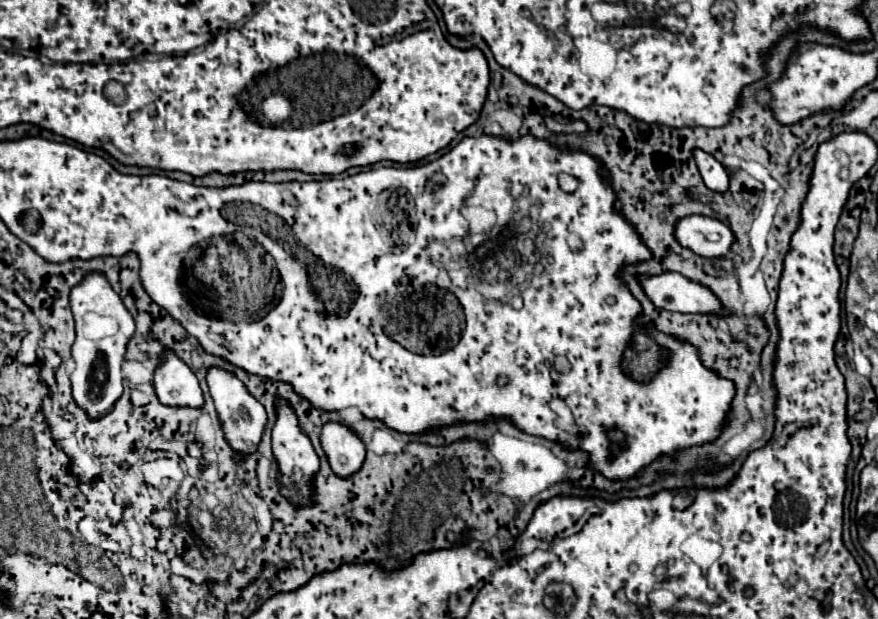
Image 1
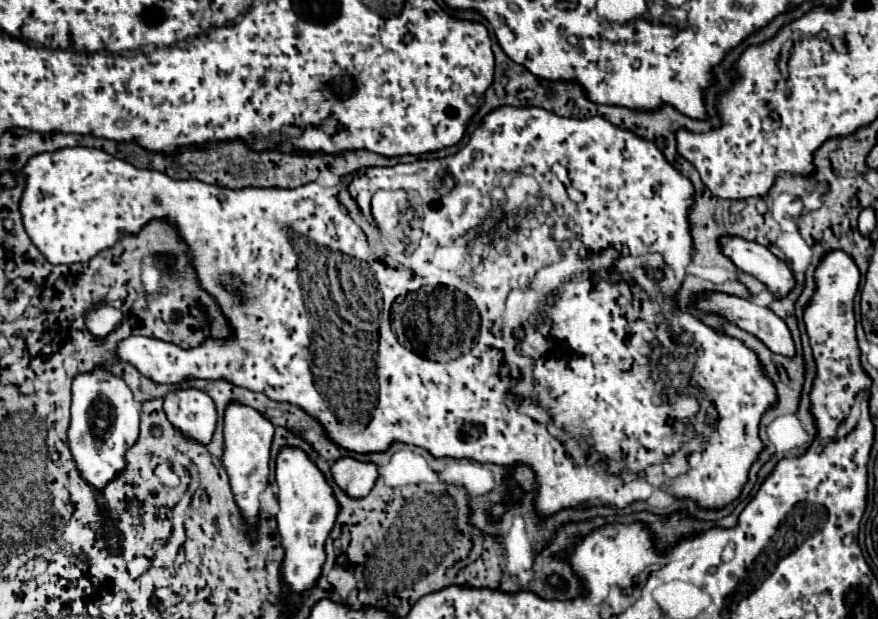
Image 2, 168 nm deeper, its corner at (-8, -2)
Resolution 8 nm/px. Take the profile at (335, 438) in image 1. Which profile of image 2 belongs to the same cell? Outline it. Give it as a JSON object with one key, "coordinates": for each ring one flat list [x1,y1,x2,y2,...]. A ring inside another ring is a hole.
{"coordinates":[[351,457,339,459,331,467,333,481,351,497,351,499,361,499,367,497,369,491,373,489,377,475,377,467,373,463,361,463]]}

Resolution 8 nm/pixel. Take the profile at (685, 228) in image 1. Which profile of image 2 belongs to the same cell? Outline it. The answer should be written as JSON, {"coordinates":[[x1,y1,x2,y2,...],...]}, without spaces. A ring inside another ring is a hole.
{"coordinates":[[721,237,721,249,725,249,725,255,737,265,737,269,757,277,775,299,783,299,793,291,795,275,791,267,775,257,765,245,741,237]]}

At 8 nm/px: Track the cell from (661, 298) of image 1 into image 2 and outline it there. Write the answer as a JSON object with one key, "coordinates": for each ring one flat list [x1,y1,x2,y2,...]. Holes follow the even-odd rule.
{"coordinates":[[703,293,703,295,697,295,697,309,705,311,705,313,719,313,721,317,733,321,741,329,759,337,773,353,779,353,779,355,785,355,785,357,795,357,795,343,793,343,789,327,769,307,759,307,753,301,745,301,741,297,733,297,733,295,727,295,727,293]]}

